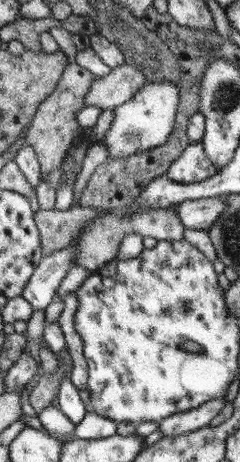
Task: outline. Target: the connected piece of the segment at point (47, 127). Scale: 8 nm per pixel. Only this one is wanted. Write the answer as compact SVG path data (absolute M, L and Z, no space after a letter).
M78 63L70 65L62 79L56 83L56 91L44 99L34 115L34 121L30 123L30 127L24 131L24 139L20 143L20 149L22 147L28 147L32 149L32 153L36 153L38 157L38 165L40 165L40 175L42 179L60 167L60 163L64 163L64 157L68 153L68 149L76 143L74 141L74 131L80 131L80 123L78 123L78 113L86 107L86 93L90 91L92 83L98 81L98 77L94 73L90 73L88 69L80 67Z

